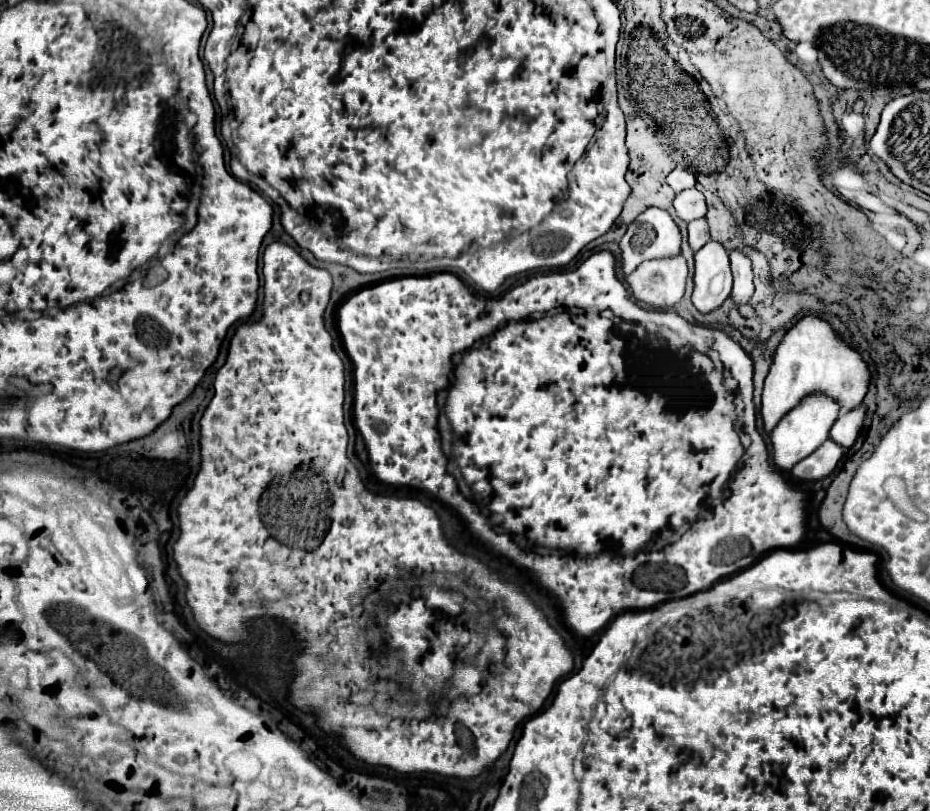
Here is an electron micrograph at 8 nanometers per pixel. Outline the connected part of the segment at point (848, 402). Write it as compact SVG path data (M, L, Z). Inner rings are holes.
M804 317L784 335L776 349L770 373L764 381L760 409L764 431L772 433L780 419L810 395L832 397L840 405L840 411L846 413L862 403L868 391L868 381L870 373L866 363L856 351L852 351L842 339L836 337L832 325L818 317Z

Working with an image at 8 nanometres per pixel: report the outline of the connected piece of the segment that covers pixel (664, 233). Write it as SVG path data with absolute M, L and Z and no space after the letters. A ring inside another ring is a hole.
M650 207L644 213L638 215L638 219L634 219L626 231L626 235L620 241L620 269L622 269L622 279L628 279L630 273L634 271L634 267L638 267L642 261L648 259L664 259L670 255L678 255L680 253L680 231L676 227L676 223L672 221L672 217L658 207Z

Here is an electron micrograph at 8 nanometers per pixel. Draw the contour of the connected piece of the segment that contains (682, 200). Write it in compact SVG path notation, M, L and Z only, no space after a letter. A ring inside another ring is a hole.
M686 189L686 191L676 195L674 209L676 209L676 215L686 223L690 223L694 219L700 219L700 217L706 215L704 195L696 189Z

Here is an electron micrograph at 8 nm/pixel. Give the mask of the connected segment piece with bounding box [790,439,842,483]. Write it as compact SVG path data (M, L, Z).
M828 439L828 441L822 443L822 447L818 447L810 457L802 459L802 461L790 471L790 475L792 475L794 481L814 483L814 481L820 481L820 479L832 475L840 459L842 459L842 447Z

